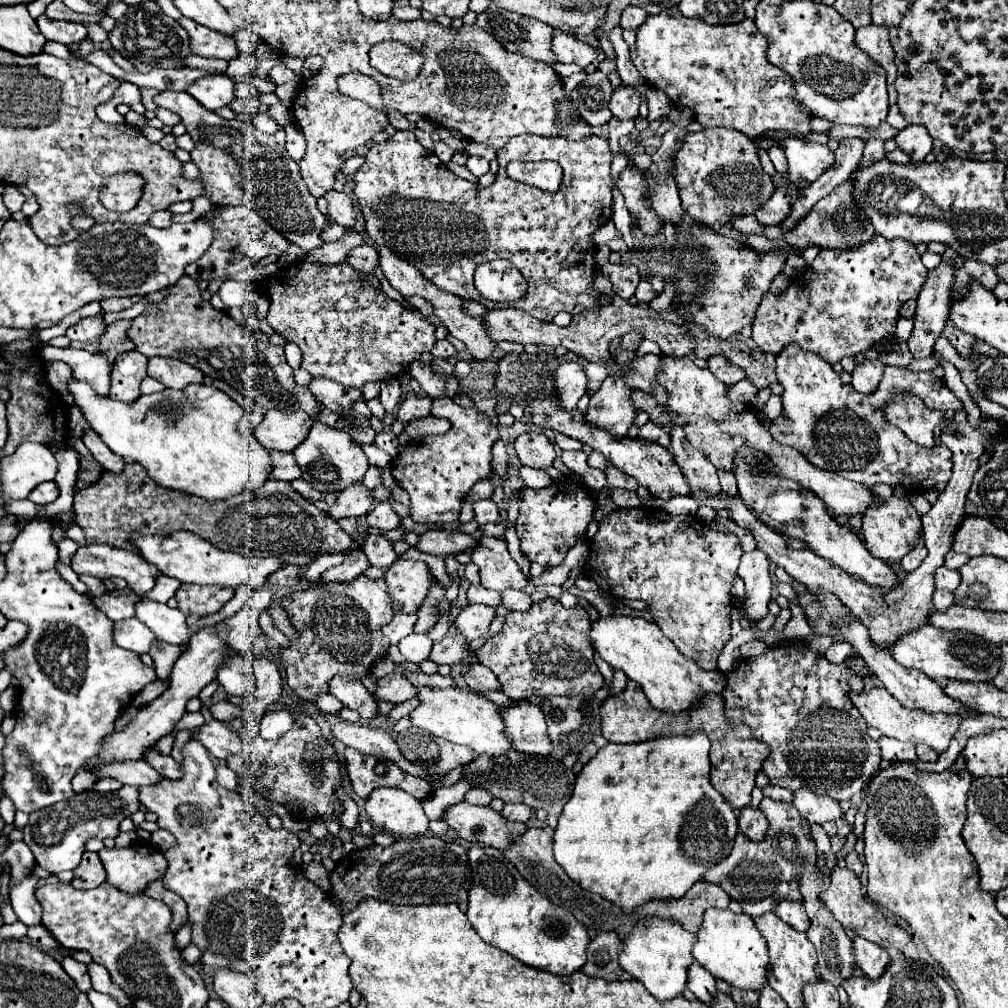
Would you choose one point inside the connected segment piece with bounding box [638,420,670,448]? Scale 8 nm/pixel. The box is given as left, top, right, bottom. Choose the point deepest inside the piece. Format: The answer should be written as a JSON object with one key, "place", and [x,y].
{"place":[650,431]}

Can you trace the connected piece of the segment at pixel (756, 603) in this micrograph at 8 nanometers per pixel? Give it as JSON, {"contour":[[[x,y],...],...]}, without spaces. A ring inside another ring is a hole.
{"contour":[[[756,548],[754,552],[746,552],[738,566],[738,574],[746,584],[744,594],[744,614],[748,620],[760,620],[768,614],[768,602],[772,594],[772,576],[770,576],[770,560],[766,552]]]}

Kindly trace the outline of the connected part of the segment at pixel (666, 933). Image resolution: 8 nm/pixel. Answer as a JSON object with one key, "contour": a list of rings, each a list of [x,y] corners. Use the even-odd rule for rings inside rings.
{"contour":[[[644,916],[636,922],[636,926],[624,936],[620,966],[636,980],[640,980],[648,992],[658,1000],[672,1000],[680,996],[686,988],[688,966],[694,962],[692,944],[696,940],[694,932],[686,932],[674,920],[666,920],[660,916]]]}

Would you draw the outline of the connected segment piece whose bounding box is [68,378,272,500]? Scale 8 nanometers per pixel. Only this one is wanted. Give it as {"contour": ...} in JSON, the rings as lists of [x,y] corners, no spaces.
{"contour":[[[78,378],[68,380],[68,392],[110,450],[140,462],[164,488],[206,500],[224,500],[260,488],[270,474],[272,460],[268,450],[256,442],[253,434],[242,436],[238,432],[244,408],[214,386],[190,384],[182,390],[167,388],[162,394],[140,396],[132,404],[100,396],[86,380]]]}

